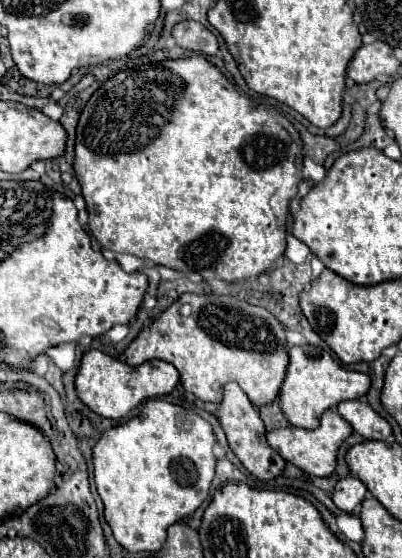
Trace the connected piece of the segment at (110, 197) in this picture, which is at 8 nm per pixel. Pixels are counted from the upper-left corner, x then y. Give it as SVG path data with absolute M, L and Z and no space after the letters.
M192 54L186 58L164 60L158 64L146 64L132 70L118 72L108 78L86 102L82 108L78 128L76 128L76 146L74 146L74 174L80 182L82 196L88 208L88 228L98 244L112 252L124 252L138 258L148 258L154 264L168 266L172 270L180 270L186 276L200 274L204 280L248 280L260 276L282 256L286 248L286 220L290 206L288 202L298 194L296 184L302 178L302 158L304 148L296 128L280 116L276 110L268 110L264 106L256 106L250 98L236 92L234 84L224 78L220 70L216 70L204 56Z

